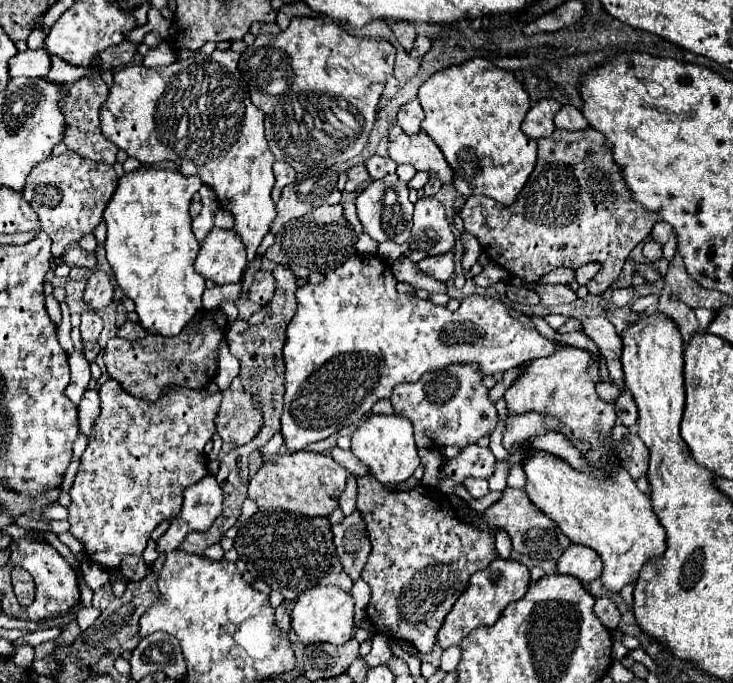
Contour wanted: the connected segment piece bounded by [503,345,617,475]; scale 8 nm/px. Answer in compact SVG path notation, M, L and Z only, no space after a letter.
M561 345L555 349L555 353L551 357L535 359L525 365L527 365L527 369L507 389L507 393L503 397L507 403L507 409L517 415L525 413L525 411L537 411L537 413L545 413L545 415L559 419L571 433L575 433L577 439L587 441L591 445L591 451L583 457L571 445L571 441L567 441L559 433L541 435L533 441L533 445L565 459L571 467L575 467L579 471L593 473L593 475L605 475L601 469L601 463L599 463L601 457L607 457L611 463L617 463L617 457L613 455L613 451L609 447L605 447L605 445L609 445L605 435L609 435L611 427L617 421L617 415L615 415L615 403L603 401L595 391L595 385L601 381L599 379L599 359L593 359L591 353L585 349Z

